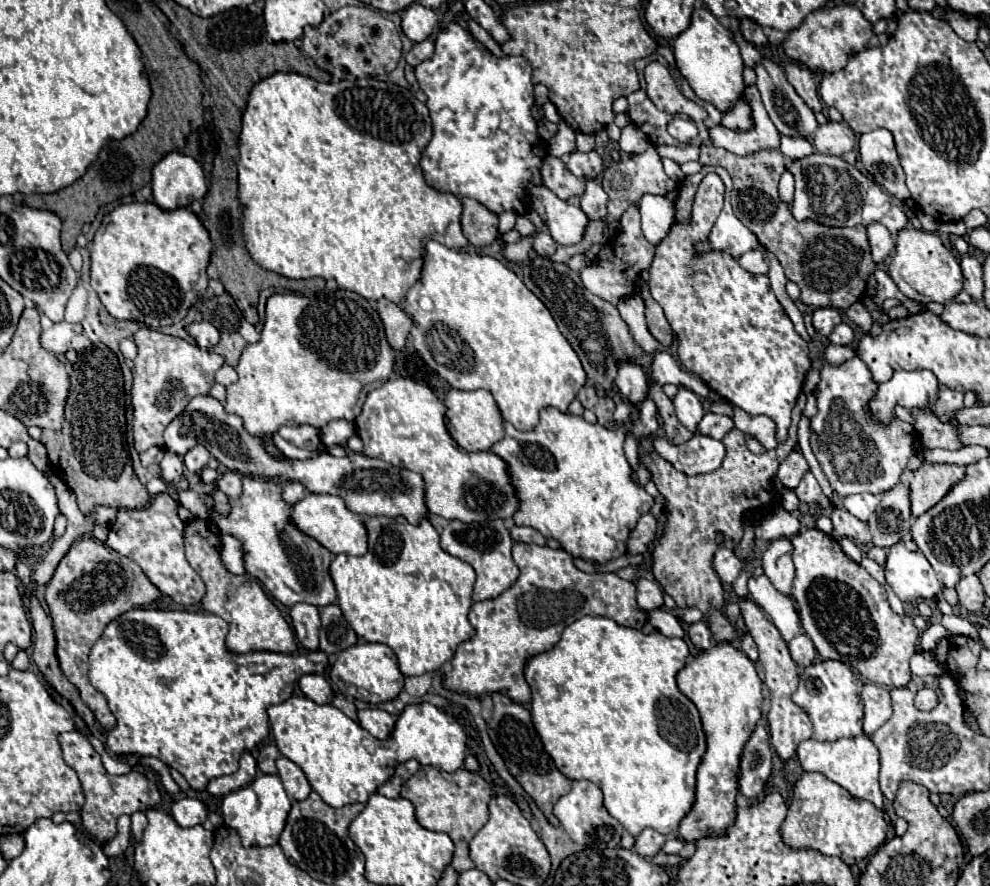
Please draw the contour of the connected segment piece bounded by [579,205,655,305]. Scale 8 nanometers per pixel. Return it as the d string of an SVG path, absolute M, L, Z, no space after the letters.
M631 205L625 213L623 213L623 219L620 220L623 223L623 229L619 235L615 235L611 241L610 246L613 249L613 256L607 261L601 261L601 263L591 263L587 267L581 269L581 281L583 285L599 295L601 299L617 305L619 299L631 295L635 291L635 283L637 283L637 275L647 269L651 265L651 259L655 255L655 247L643 237L641 233L641 227L639 227L639 209L635 205Z

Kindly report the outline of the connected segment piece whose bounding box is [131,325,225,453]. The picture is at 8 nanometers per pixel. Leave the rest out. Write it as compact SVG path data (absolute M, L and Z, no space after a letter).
M139 327L133 333L133 341L139 349L137 359L135 359L135 367L133 367L133 385L131 385L131 403L133 403L133 441L135 441L135 449L137 453L147 451L149 447L157 445L163 447L163 431L165 427L187 407L187 403L197 397L197 395L207 395L213 381L215 371L225 363L223 355L217 355L213 351L207 349L199 349L197 345L187 343L185 339L173 337L173 335L165 335L161 331L149 329L149 327Z

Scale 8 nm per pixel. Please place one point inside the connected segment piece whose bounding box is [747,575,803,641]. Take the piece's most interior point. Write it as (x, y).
(782, 609)

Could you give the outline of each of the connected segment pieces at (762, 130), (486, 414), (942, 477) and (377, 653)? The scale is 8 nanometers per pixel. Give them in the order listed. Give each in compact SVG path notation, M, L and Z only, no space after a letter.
M755 85L745 87L741 99L751 107L751 129L727 129L723 125L709 129L709 139L715 147L723 147L735 155L753 155L757 151L773 151L781 145L781 133L769 121L765 107L759 97L759 89Z
M449 389L445 393L445 407L447 407L449 435L465 451L489 451L491 445L503 437L503 417L489 391L485 389L475 389L475 391Z
M923 463L911 477L911 513L917 517L931 509L965 475L965 467Z
M357 643L345 651L341 651L331 665L331 681L339 687L347 697L353 697L363 703L387 703L393 701L403 689L403 673L397 665L397 655L391 647L383 643Z

